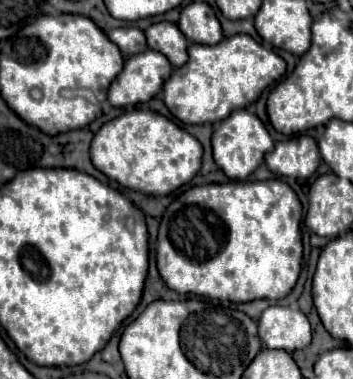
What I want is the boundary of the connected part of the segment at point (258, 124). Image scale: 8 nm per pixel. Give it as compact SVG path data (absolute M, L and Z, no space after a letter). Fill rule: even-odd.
M238 109L216 125L214 135L212 135L212 147L214 147L216 165L230 179L248 179L256 171L256 167L264 161L264 155L272 151L274 141L268 129L264 127L264 123L258 119L258 115L248 113L246 109Z

